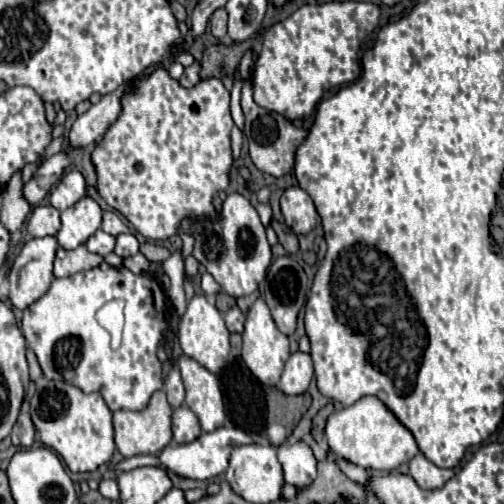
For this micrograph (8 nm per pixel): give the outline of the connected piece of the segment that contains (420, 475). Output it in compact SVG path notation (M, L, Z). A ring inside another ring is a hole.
M416 454L410 460L410 476L418 482L418 486L434 490L434 488L444 486L454 476L454 470L440 468L432 464L424 454Z

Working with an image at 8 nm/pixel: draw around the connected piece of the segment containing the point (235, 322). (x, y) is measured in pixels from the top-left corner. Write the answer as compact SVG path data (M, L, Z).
M238 306L230 308L226 314L224 314L224 322L226 322L226 328L230 334L234 332L242 332L244 330L244 314L238 310Z

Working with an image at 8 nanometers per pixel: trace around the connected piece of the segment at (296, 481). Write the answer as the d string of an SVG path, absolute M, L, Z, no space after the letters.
M302 440L278 446L278 460L284 468L284 480L296 488L304 488L316 478L316 458Z

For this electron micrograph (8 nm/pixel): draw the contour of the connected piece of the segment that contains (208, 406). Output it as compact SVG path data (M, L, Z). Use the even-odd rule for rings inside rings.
M188 356L178 358L178 368L186 386L186 404L198 416L202 430L212 432L220 428L226 420L226 414L218 378Z

